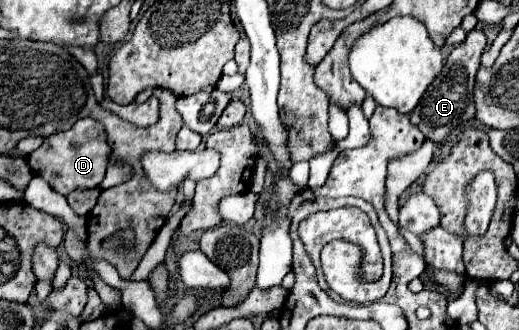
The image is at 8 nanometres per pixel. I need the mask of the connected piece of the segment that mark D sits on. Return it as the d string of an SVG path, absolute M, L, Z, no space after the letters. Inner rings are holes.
M81 118L75 122L75 126L67 132L59 132L55 136L49 136L41 148L37 148L35 152L29 154L29 166L35 174L39 174L41 178L45 178L49 182L49 186L67 196L69 192L73 192L75 188L95 188L101 184L101 180L105 178L105 170L109 164L109 142L103 130L103 124L99 124L93 118ZM89 128L97 128L99 136L95 140L87 138L87 130Z

